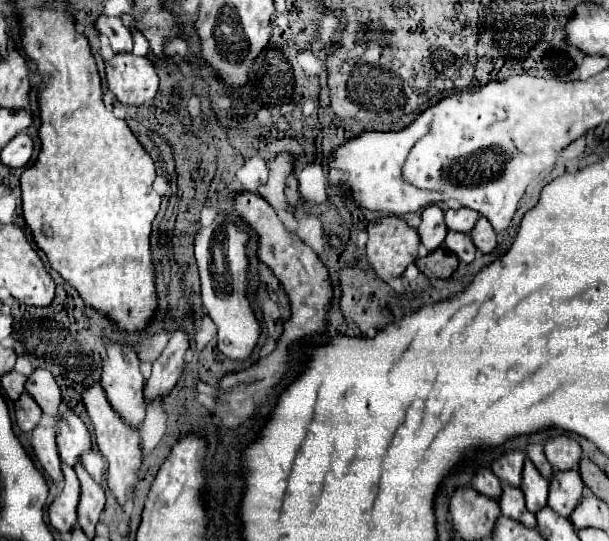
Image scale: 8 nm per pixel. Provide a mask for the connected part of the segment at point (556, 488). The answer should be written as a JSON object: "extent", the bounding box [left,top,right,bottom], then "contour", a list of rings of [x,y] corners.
{"extent":[547,469,585,517],"contour":[[[575,469],[553,471],[553,477],[549,481],[547,505],[561,517],[569,517],[571,511],[581,501],[583,489],[585,489],[585,485],[579,477],[579,471],[575,471]]]}

